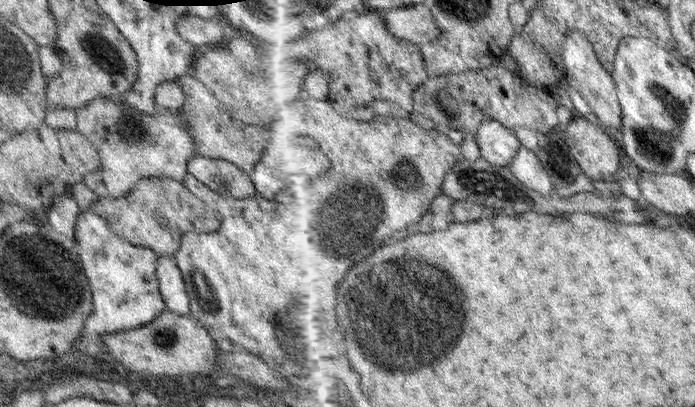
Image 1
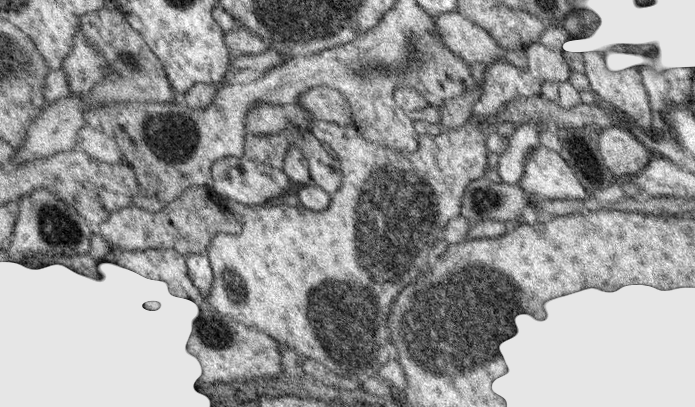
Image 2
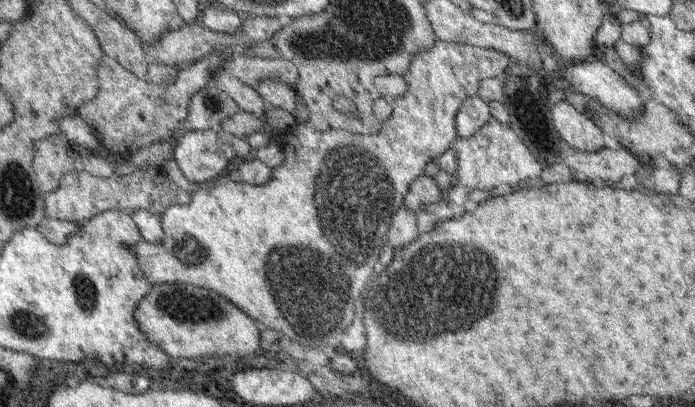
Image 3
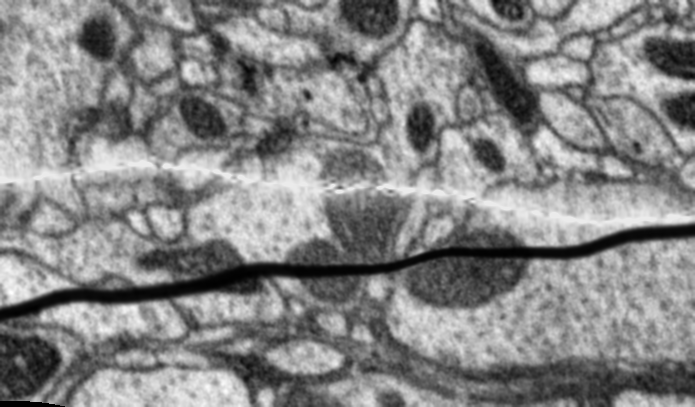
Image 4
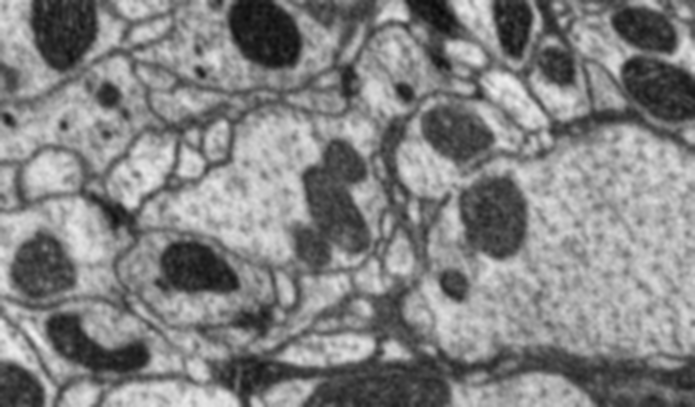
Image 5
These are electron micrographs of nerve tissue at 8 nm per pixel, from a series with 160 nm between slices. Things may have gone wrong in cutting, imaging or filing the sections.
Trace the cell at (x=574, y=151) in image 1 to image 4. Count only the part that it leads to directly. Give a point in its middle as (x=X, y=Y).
(x=571, y=121)

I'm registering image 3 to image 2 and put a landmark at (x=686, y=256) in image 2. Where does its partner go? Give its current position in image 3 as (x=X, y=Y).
(x=648, y=250)

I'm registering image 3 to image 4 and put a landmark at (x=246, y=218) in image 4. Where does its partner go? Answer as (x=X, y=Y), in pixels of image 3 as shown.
(x=227, y=206)

